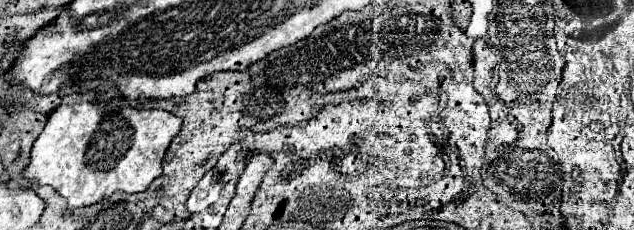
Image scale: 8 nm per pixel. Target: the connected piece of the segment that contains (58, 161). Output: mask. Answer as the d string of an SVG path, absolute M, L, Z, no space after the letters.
M74 93L66 95L60 107L48 117L42 133L38 135L32 151L30 161L22 171L22 177L34 181L38 185L54 187L66 201L70 209L88 207L102 199L108 199L116 191L126 193L140 193L146 191L148 185L162 173L162 157L180 131L182 119L162 111L162 109L132 109L130 105L96 105L96 93Z

